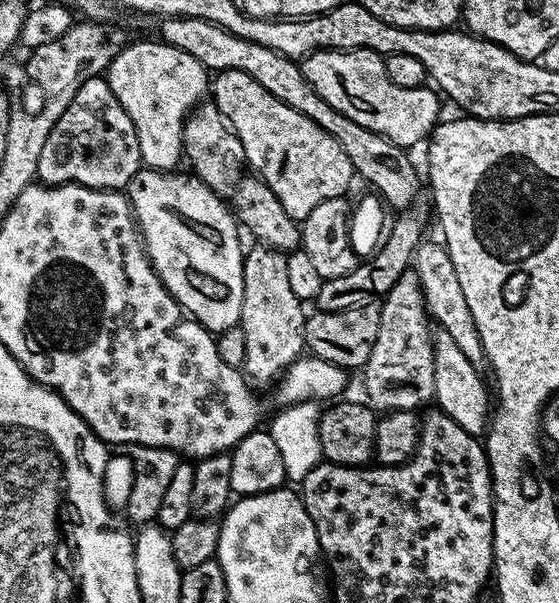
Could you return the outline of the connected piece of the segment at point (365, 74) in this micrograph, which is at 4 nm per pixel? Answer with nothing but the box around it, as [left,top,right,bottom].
[300,49,439,149]

